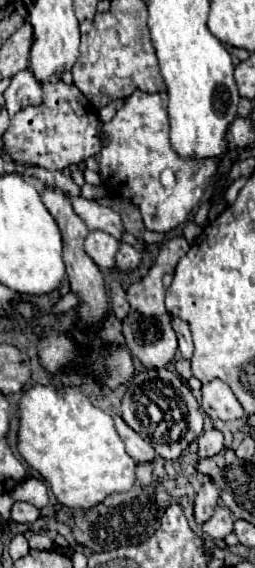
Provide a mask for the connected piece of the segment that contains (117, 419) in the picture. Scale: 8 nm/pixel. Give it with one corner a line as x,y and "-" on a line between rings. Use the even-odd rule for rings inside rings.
113,414
113,422
115,422
115,428
117,428
121,440
125,442
129,456
133,456
135,462
147,462
147,460
155,458
155,450
151,448
151,444
147,440
143,440
135,430
131,430
119,414

